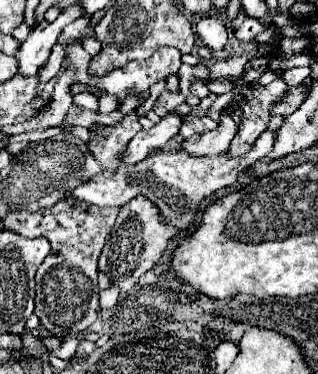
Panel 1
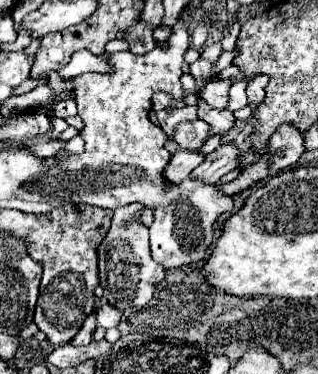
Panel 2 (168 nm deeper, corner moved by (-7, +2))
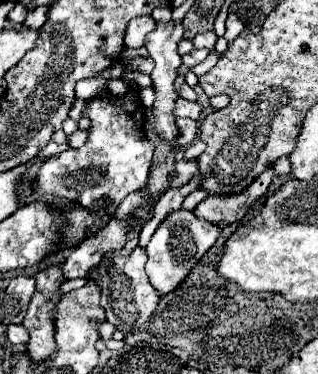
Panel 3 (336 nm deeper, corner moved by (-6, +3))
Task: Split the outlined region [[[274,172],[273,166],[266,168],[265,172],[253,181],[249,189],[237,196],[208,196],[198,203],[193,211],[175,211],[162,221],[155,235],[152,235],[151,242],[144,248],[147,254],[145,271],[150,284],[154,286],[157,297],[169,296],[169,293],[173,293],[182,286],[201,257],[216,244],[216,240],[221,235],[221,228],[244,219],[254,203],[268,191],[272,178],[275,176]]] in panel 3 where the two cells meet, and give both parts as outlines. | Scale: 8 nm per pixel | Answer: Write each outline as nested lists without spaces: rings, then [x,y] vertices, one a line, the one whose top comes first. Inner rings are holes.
[[[273,166],[266,168],[265,172],[253,181],[249,189],[237,196],[206,197],[193,209],[195,217],[217,228],[223,228],[244,219],[254,203],[268,191],[272,178],[275,176],[274,172]]]
[[[191,210],[170,213],[169,217],[162,221],[155,235],[152,235],[151,242],[144,248],[145,254],[147,254],[145,271],[150,284],[154,286],[157,297],[169,296],[169,293],[173,293],[178,287],[181,287],[190,271],[198,264],[201,257],[216,244],[220,235],[221,228],[207,224],[207,221],[199,221]]]

